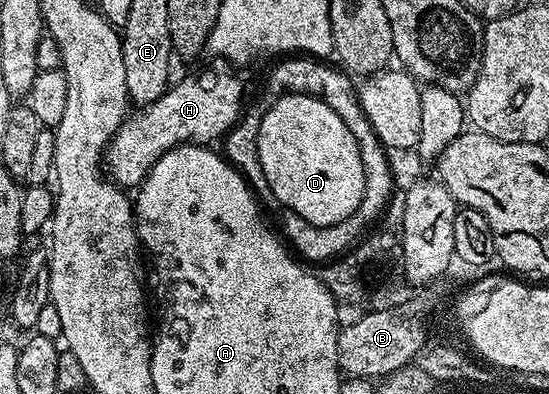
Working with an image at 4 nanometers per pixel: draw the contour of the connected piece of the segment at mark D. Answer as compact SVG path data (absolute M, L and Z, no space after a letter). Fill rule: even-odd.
M284 93L277 99L280 100L268 112L265 110L261 114L260 128L256 131L258 161L262 161L262 173L266 173L272 199L280 202L284 211L293 211L298 217L310 221L310 225L325 227L346 221L346 217L362 205L366 189L360 146L354 133L350 133L346 121L342 121L330 105L311 93Z

